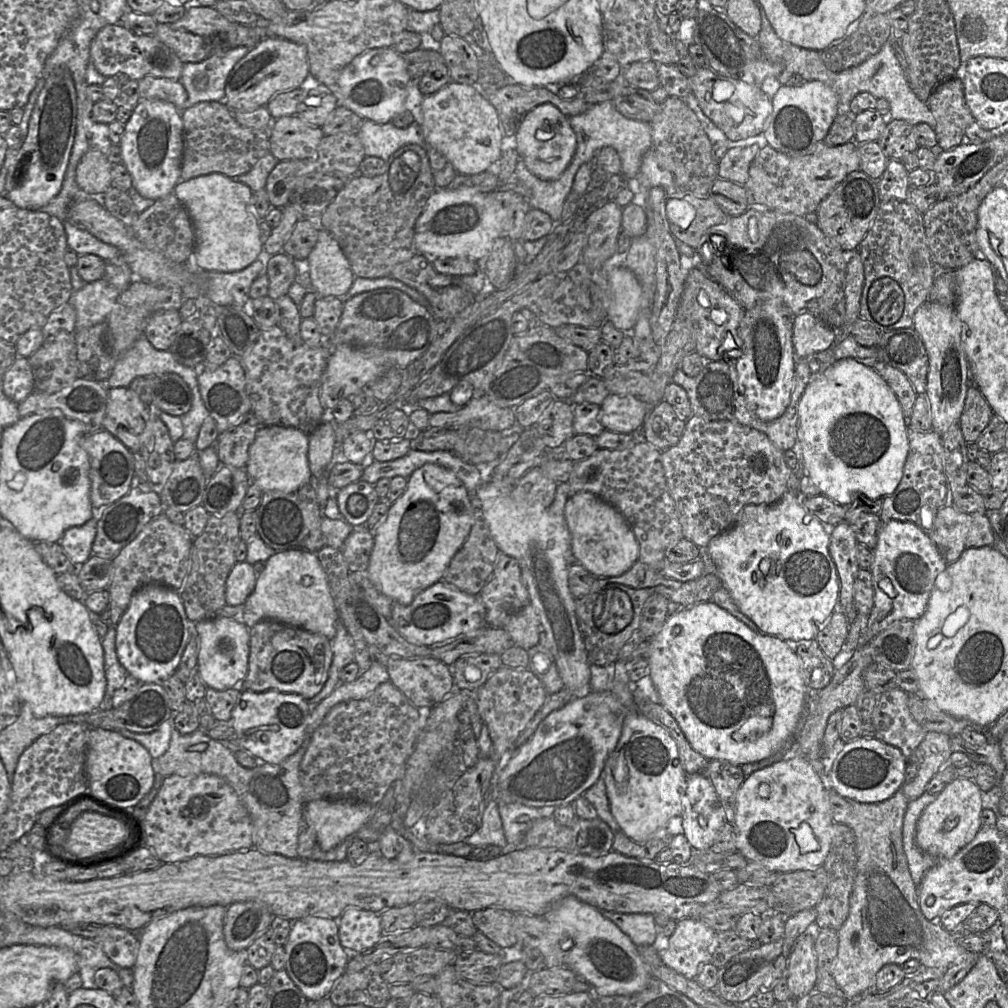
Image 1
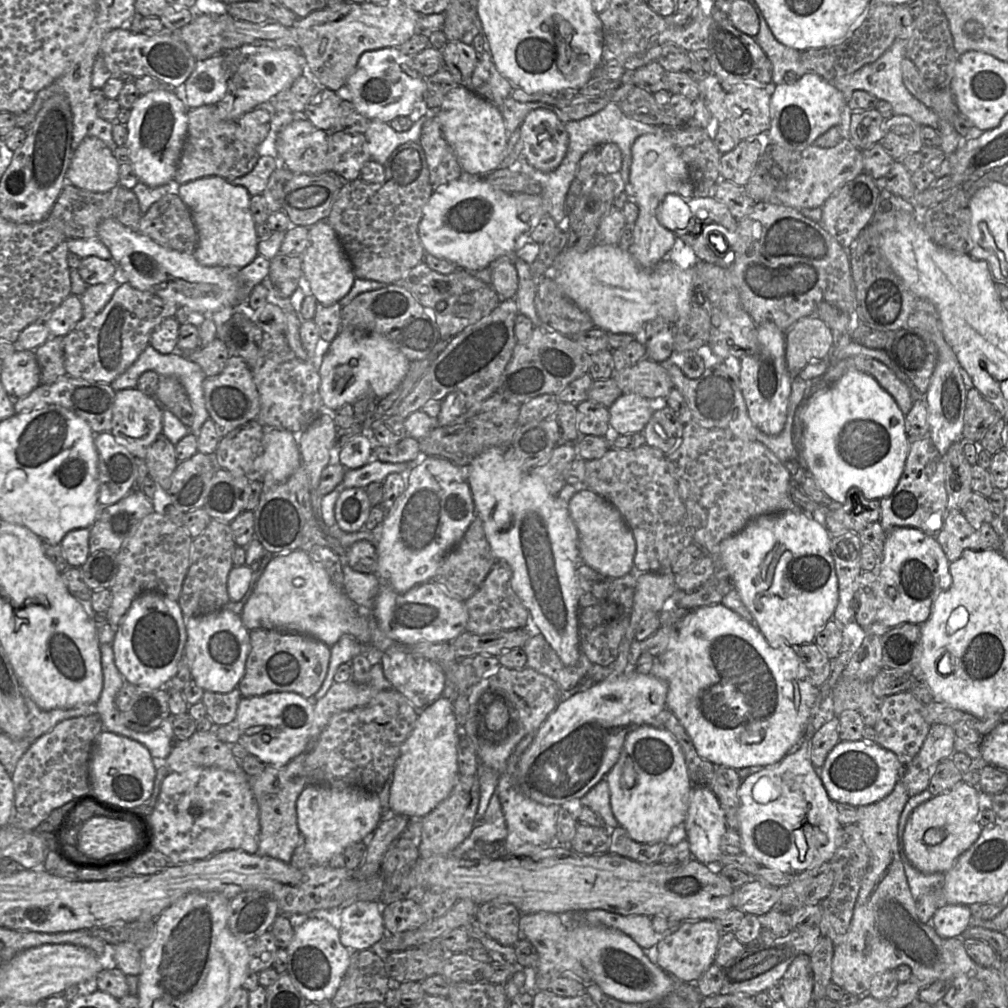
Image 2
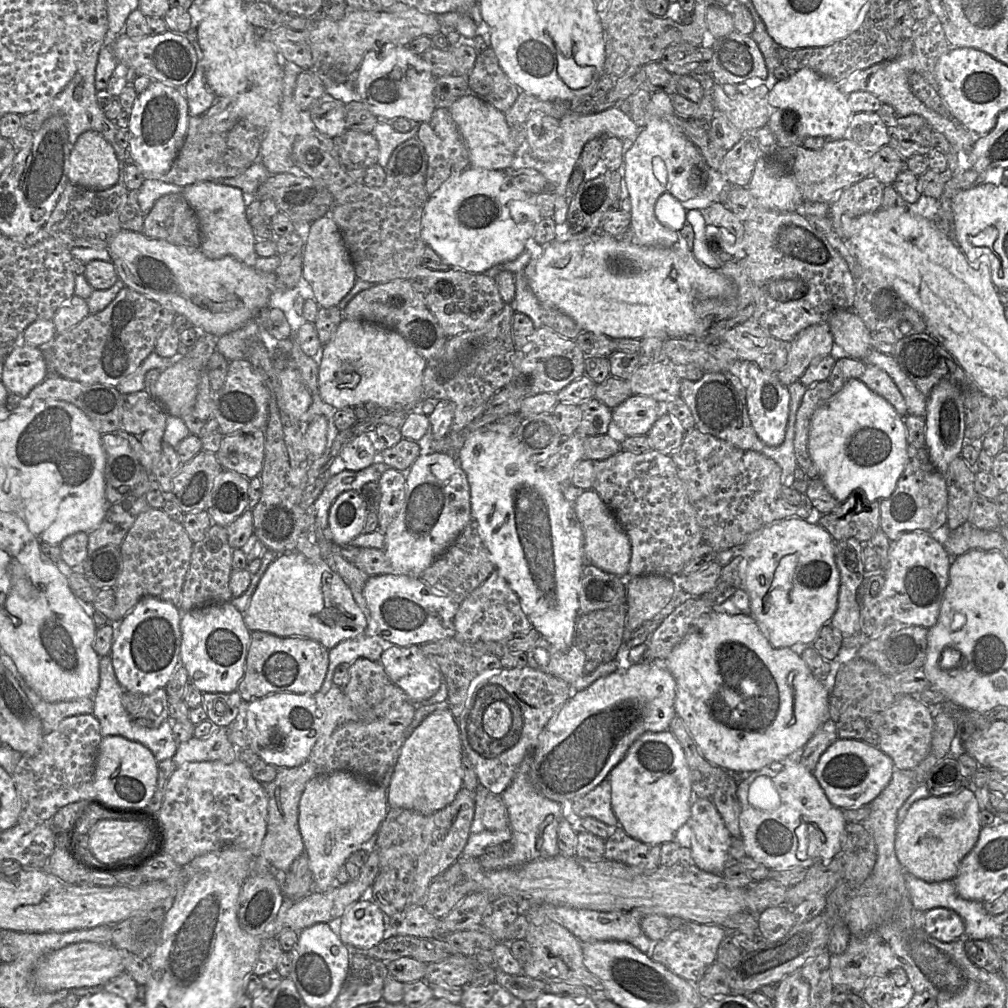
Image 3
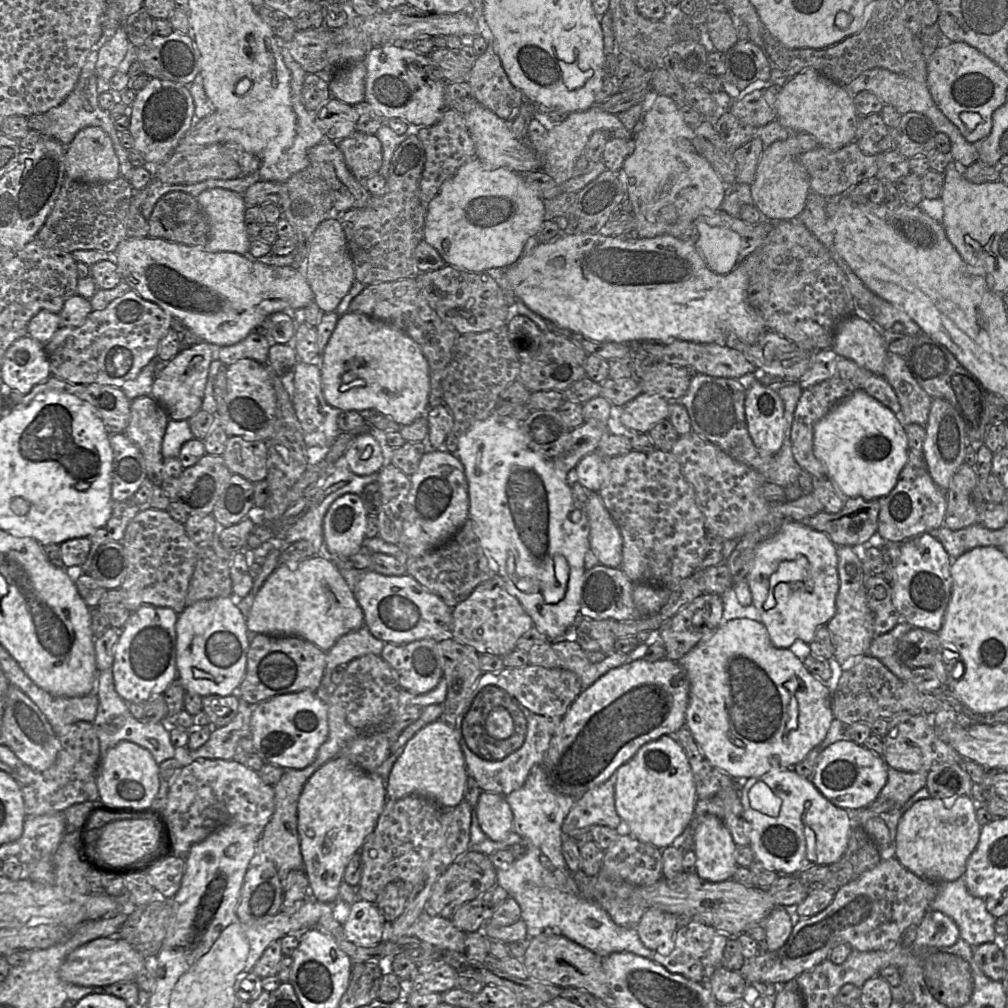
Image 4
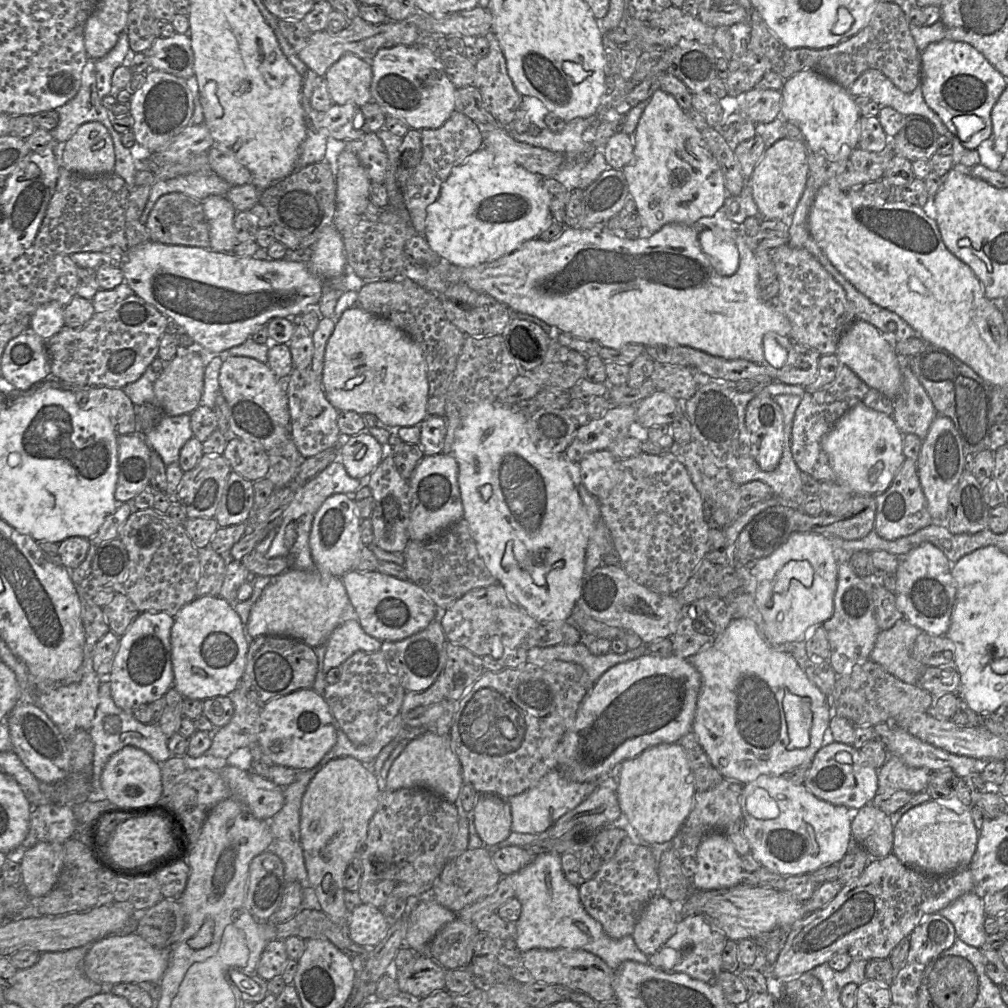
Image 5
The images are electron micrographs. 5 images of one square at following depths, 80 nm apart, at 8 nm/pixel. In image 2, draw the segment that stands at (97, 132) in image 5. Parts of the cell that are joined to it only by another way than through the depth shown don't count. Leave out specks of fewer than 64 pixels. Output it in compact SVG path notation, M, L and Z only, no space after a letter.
M85 137L72 154L66 184L90 192L108 192L119 185L119 166L102 140Z

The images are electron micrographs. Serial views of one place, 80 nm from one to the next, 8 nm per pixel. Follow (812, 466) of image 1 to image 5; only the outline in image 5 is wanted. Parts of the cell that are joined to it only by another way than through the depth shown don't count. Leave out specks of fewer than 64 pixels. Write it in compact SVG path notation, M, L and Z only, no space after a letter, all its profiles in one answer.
M858 403L838 420L826 436L823 448L840 484L852 494L875 496L889 488L906 459L903 439L892 416Z

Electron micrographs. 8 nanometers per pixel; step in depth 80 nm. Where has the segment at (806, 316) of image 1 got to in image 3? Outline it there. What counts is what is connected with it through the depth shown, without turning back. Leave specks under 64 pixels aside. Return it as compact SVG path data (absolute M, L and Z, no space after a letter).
M827 322L803 329L790 342L787 362L777 373L779 381L786 386L799 381L813 361L831 353L833 343L833 335Z

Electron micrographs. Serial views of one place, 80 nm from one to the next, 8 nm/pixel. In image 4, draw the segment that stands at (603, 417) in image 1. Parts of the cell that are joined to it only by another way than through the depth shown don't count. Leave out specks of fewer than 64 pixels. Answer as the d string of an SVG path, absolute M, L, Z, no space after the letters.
M641 393L615 414L625 427L648 433L660 421L669 418L669 404L657 394Z

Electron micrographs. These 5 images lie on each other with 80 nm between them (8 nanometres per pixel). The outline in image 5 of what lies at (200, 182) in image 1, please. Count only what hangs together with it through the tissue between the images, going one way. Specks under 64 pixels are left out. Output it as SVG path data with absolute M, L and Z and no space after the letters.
M211 195L201 202L209 223L209 248L215 252L232 253L238 244L234 227L238 211L225 196Z

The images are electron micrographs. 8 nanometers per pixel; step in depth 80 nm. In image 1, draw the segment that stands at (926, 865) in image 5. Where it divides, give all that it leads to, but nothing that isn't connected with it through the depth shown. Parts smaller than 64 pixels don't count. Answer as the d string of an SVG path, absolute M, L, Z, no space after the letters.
M954 779L919 817L916 828L917 846L939 860L952 858L972 842L982 828L982 810L981 790L974 780Z

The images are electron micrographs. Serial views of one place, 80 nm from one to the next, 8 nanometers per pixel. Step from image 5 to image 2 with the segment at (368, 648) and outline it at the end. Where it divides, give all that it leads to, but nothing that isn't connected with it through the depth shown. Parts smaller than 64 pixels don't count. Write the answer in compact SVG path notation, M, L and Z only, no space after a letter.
M343 635L330 647L330 652L331 656L327 675L320 689L312 698L313 702L319 700L327 693L334 683L335 672L341 664L351 663L352 659L359 654L365 655L365 645L358 642L353 636Z

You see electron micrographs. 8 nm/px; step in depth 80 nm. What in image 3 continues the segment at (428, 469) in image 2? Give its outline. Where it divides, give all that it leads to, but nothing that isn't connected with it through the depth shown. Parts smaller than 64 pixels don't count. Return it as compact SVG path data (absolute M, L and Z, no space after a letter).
M422 446L422 454L406 473L406 494L403 505L384 533L384 552L395 573L419 577L433 561L444 553L471 521L471 493L467 475L458 459L446 453L433 452Z

